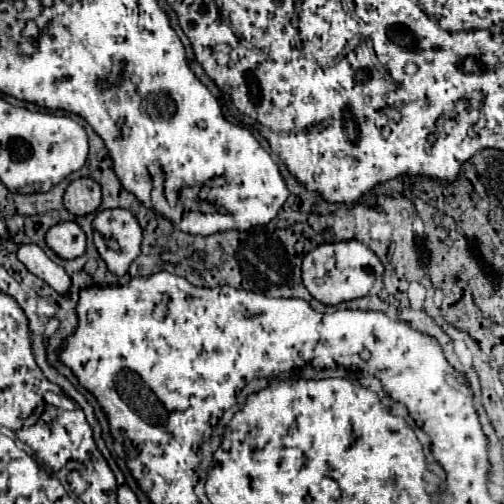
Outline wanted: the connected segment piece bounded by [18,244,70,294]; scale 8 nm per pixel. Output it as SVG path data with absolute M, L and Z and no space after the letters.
M26 244L18 248L18 260L38 278L48 282L58 294L66 294L70 288L70 278L68 274L54 264L40 246L36 244Z

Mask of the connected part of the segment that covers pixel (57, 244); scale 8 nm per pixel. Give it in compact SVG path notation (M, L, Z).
M74 220L60 222L46 232L46 244L60 256L60 258L78 258L84 254L86 248L86 234Z

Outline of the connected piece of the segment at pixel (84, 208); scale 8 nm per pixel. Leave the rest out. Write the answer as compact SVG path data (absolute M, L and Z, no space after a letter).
M92 178L72 180L64 194L66 210L76 216L96 212L100 208L100 202L102 202L102 188Z

